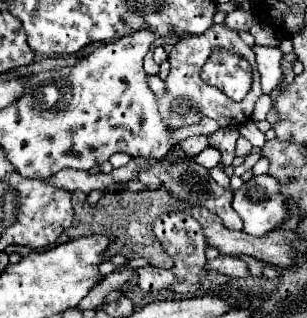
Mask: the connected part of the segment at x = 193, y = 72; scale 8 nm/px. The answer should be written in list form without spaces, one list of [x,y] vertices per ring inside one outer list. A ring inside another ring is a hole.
[[[214,24],[214,28],[210,28],[210,32],[206,32],[206,36],[194,36],[194,38],[188,38],[188,40],[178,40],[168,56],[168,62],[170,62],[170,74],[166,78],[166,94],[162,98],[158,98],[158,104],[160,104],[160,112],[162,112],[162,118],[172,126],[172,128],[180,128],[180,126],[190,126],[190,124],[196,124],[200,122],[202,118],[212,118],[216,120],[220,126],[238,126],[246,120],[250,120],[252,116],[252,110],[254,110],[254,104],[256,100],[260,98],[262,90],[260,90],[260,74],[258,74],[258,66],[256,66],[256,60],[254,60],[254,52],[250,46],[246,46],[242,42],[242,38],[238,36],[236,30],[228,28],[226,24]],[[214,46],[222,46],[222,48],[230,48],[232,52],[238,52],[240,56],[246,56],[246,60],[250,62],[252,66],[252,72],[254,72],[254,82],[252,82],[252,90],[250,90],[250,96],[246,96],[246,100],[242,102],[232,102],[230,98],[226,98],[226,94],[218,92],[218,88],[214,86],[208,86],[202,82],[200,78],[200,68],[202,64],[208,60],[210,52]],[[178,102],[184,102],[188,106],[188,114],[184,118],[180,118],[178,114],[174,114],[172,106],[178,104]]]

